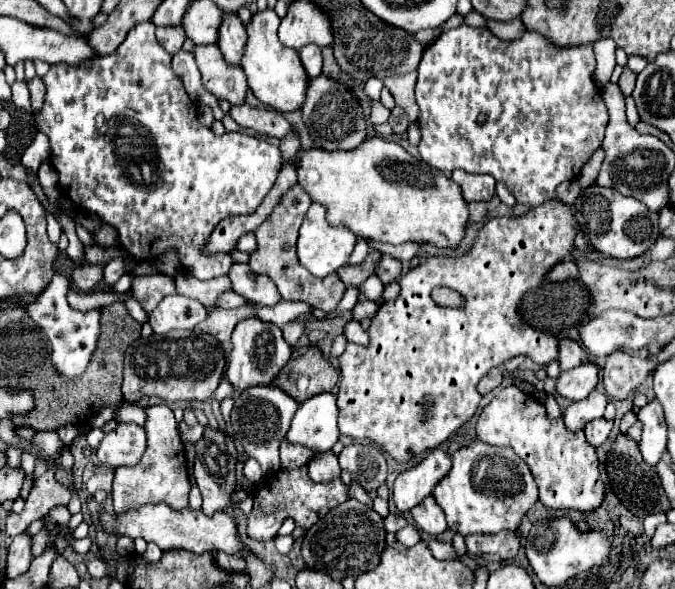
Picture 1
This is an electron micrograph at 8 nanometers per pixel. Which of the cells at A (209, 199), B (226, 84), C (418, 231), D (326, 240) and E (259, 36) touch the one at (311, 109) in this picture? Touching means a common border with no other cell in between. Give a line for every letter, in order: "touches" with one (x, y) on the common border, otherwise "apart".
A: apart
B: apart
C: touches (340, 149)
D: apart
E: touches (305, 94)

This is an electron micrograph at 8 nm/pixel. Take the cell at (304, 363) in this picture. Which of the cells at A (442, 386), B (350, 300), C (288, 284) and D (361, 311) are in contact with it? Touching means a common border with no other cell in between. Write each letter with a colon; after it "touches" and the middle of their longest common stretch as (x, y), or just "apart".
A: touches (338, 380)
B: apart
C: apart
D: apart

